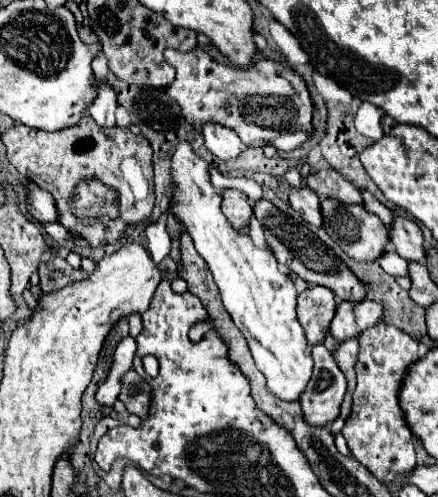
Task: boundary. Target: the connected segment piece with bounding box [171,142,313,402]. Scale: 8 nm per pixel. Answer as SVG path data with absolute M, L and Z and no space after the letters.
M189 142L177 144L171 162L175 182L171 206L177 222L191 234L195 250L207 262L227 312L247 338L255 364L267 378L267 388L285 402L299 402L313 374L313 358L297 320L297 292L291 278L279 270L269 250L257 248L249 236L239 234L227 222L221 212L221 192L209 182L209 164L191 150Z

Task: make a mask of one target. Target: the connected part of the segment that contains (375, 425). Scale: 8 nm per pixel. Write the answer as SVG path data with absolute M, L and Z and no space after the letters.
M377 324L359 336L359 360L357 360L357 388L353 392L351 416L345 420L341 434L347 440L351 456L359 460L377 480L393 480L397 474L409 474L415 462L415 436L405 422L405 414L399 404L401 382L405 380L409 366L419 360L417 340L391 324Z

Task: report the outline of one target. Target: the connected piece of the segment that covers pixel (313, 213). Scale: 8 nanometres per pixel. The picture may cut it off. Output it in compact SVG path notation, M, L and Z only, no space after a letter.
M307 186L291 188L289 204L309 224L313 224L317 228L323 226L323 218L321 218L321 210L319 210L319 198L317 198L317 194L311 188L307 188Z

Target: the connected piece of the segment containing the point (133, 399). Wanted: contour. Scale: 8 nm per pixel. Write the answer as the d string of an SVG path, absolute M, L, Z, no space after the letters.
M131 368L121 378L119 400L125 404L129 414L135 414L141 420L145 420L149 412L149 404L151 404L151 386Z

